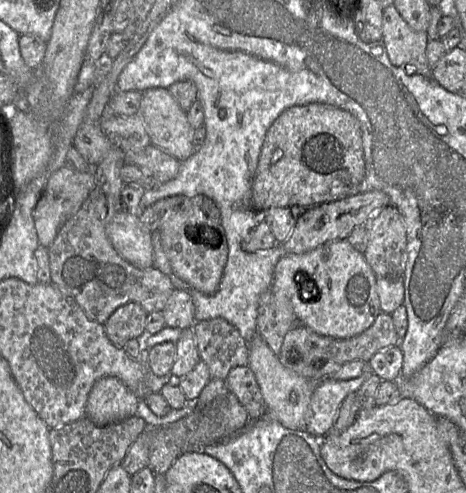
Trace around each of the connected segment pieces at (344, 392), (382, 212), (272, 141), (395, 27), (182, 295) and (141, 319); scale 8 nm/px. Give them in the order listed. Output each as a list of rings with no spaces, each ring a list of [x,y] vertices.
[[[368,374],[350,380],[331,377],[317,382],[306,414],[306,430],[316,437],[324,437],[331,430],[339,407],[351,393],[355,393]]]
[[[394,205],[379,209],[365,224],[367,247],[364,257],[374,274],[382,278],[403,277],[407,262],[407,236],[403,216]]]
[[[323,103],[292,106],[277,117],[266,133],[253,178],[251,203],[258,211],[265,211],[271,207],[293,206],[307,209],[358,193],[358,186],[364,177],[361,127],[352,113]]]
[[[394,5],[383,9],[382,41],[393,65],[412,67],[416,74],[433,78],[426,55],[428,40],[427,32],[413,30]]]
[[[174,290],[161,312],[165,325],[168,327],[183,330],[192,328],[196,322],[194,319],[195,307],[192,298],[184,290]]]
[[[137,303],[117,308],[103,324],[109,340],[118,348],[124,348],[130,339],[143,340],[148,313]]]

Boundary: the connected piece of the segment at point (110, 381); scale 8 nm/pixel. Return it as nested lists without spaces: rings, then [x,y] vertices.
[[[105,376],[93,385],[86,416],[98,426],[107,426],[135,416],[139,399],[118,378]]]

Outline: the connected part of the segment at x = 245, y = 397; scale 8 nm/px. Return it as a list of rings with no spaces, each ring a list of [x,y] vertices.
[[[249,366],[231,369],[226,378],[228,390],[244,406],[250,420],[261,418],[266,413],[266,405],[255,375]]]

